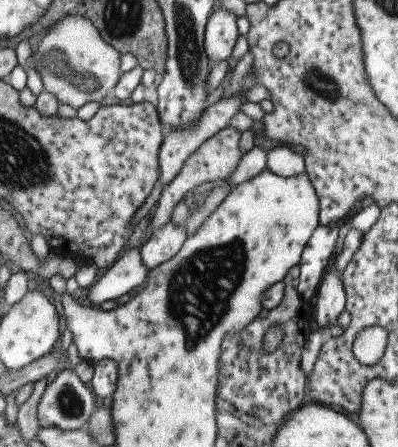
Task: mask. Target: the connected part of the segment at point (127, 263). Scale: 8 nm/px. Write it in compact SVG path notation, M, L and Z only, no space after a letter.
M129 245L110 269L101 272L99 278L88 288L88 299L93 307L110 299L117 299L129 291L142 285L150 271L141 260L140 248Z

